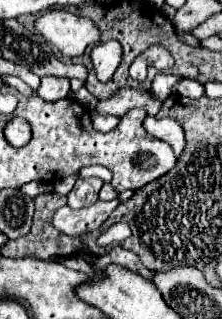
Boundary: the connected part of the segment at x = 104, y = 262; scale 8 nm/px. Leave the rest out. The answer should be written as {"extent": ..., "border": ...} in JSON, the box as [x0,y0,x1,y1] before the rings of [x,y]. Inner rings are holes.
{"extent":[93,247,155,281],"border":[[[113,247],[109,255],[97,257],[97,259],[93,261],[93,265],[95,265],[97,269],[103,269],[103,267],[113,265],[113,263],[117,263],[117,265],[121,265],[121,267],[129,269],[129,271],[135,271],[137,275],[141,275],[141,277],[145,277],[145,279],[153,281],[153,275],[155,275],[155,273],[153,273],[153,271],[149,271],[147,267],[143,267],[143,265],[139,263],[139,259],[137,259],[137,255],[135,255],[133,251],[127,251],[127,249],[123,249],[123,247]]]}

